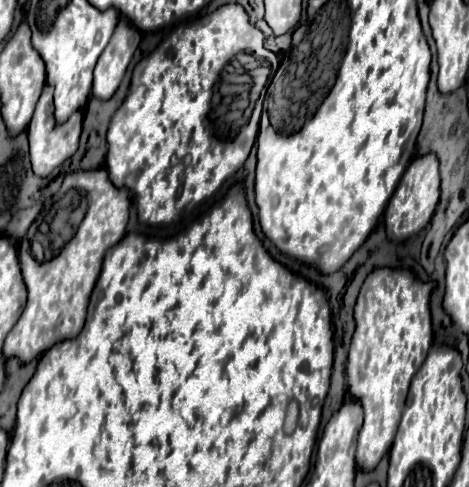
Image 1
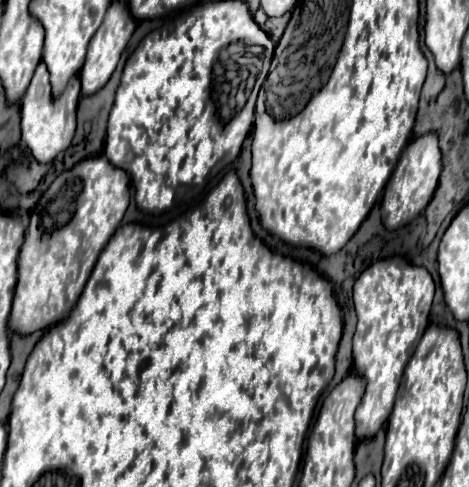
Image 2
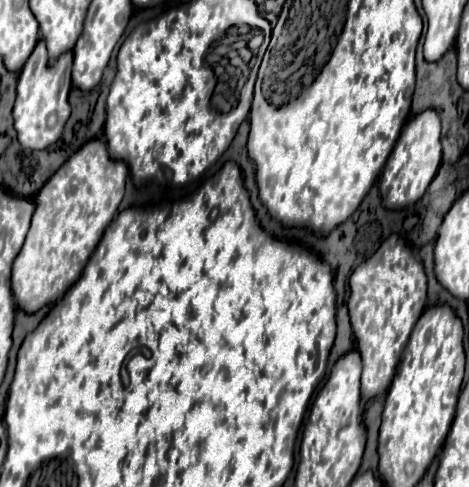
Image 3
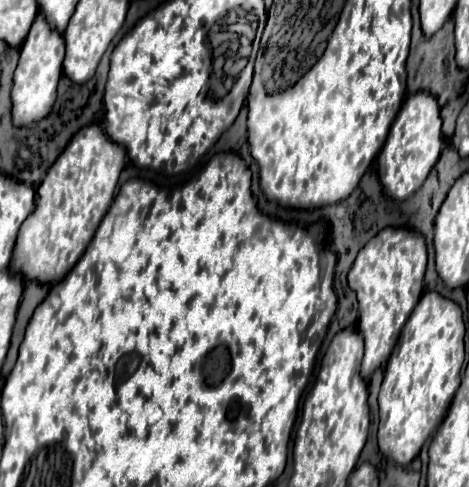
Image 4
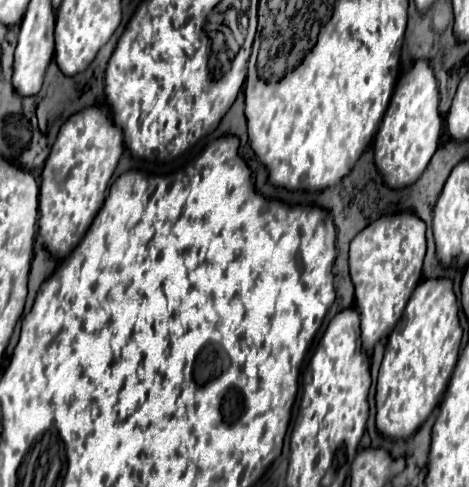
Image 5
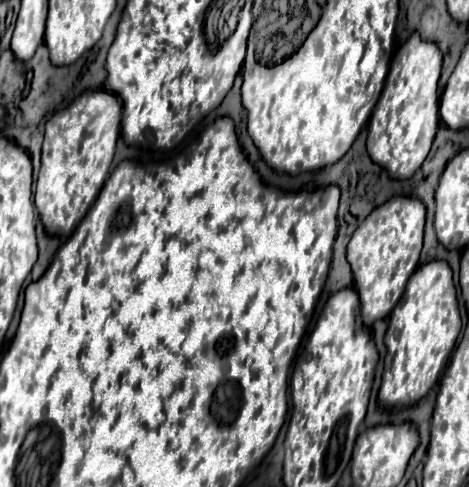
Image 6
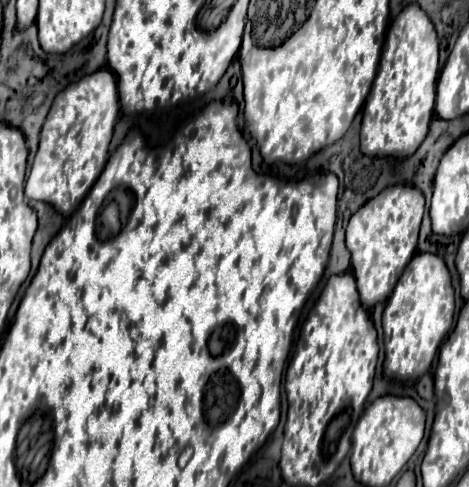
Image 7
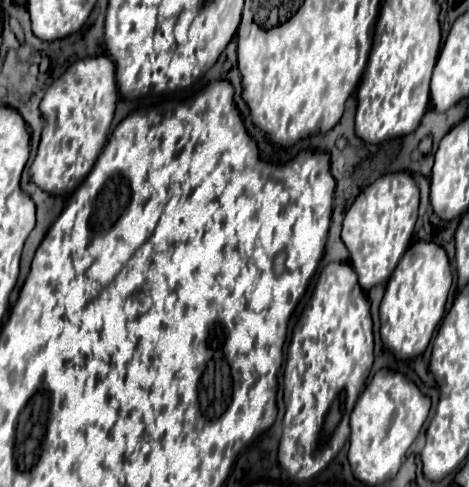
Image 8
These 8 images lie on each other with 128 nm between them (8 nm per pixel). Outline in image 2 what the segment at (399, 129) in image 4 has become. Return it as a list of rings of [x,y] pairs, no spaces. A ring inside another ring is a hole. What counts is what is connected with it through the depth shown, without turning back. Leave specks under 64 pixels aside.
[[[426,132],[422,136],[412,138],[404,152],[400,154],[400,160],[384,188],[384,196],[382,196],[382,222],[388,230],[396,230],[398,226],[408,224],[412,218],[416,218],[426,204],[430,202],[436,186],[438,186],[438,176],[442,170],[442,162],[440,162],[440,146],[438,146],[438,136],[436,132]]]

